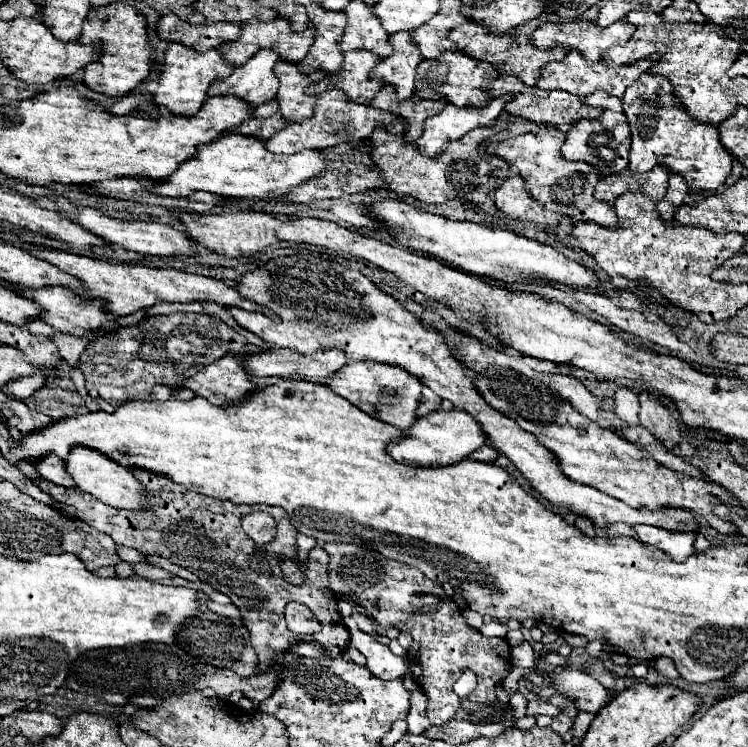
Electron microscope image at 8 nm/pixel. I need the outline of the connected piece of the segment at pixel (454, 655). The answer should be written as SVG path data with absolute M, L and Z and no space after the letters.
M330 542L324 544L324 550L330 556L328 578L336 594L350 596L354 602L362 604L382 628L394 626L398 628L399 636L402 632L412 636L412 646L404 649L410 672L426 694L426 716L430 724L442 726L442 722L448 722L462 704L462 698L456 696L452 684L466 668L474 670L477 677L476 689L468 694L468 698L474 702L494 702L494 684L504 680L512 666L506 658L484 650L488 644L487 637L466 624L451 598L438 596L442 592L440 584L430 582L418 568L386 560L382 554L366 546Z

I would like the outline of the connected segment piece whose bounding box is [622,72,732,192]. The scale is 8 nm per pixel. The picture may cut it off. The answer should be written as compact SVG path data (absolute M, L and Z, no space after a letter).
M644 72L624 92L622 102L632 130L628 172L648 172L654 164L664 164L670 172L686 178L690 192L718 190L726 182L732 170L732 156L720 142L718 126L692 118L666 76Z

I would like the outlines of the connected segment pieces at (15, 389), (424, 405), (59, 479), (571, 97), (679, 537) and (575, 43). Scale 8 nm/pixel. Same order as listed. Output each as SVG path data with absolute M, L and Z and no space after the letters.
M34 374L34 378L18 378L14 382L8 382L4 388L18 400L28 398L30 394L34 394L34 390L38 390L38 386L42 386L46 378L42 378L42 374Z
M424 388L424 390L422 390L422 402L420 402L420 406L418 406L418 418L426 416L426 414L430 414L430 412L440 410L440 404L442 404L442 398L436 396L434 392L430 392L428 388Z
M48 454L48 456L44 456L44 458L38 458L38 460L34 460L32 464L34 464L34 468L38 470L38 474L40 474L42 478L52 480L52 482L56 482L56 484L60 484L60 486L74 486L74 480L72 480L72 478L66 474L66 470L64 470L62 458L58 458L56 454Z
M508 74L500 76L494 82L492 90L494 90L494 96L502 96L502 94L512 96L512 100L506 102L506 110L510 114L518 114L518 116L522 116L526 120L534 120L534 122L542 122L542 124L552 124L552 126L560 126L564 122L578 122L578 120L584 120L584 118L598 118L598 114L604 112L602 108L588 106L584 102L584 98L580 98L576 94L570 94L566 90L542 90L538 86L528 86L520 78L508 76Z
M634 526L634 530L638 532L638 540L644 544L650 544L658 550L664 550L666 554L670 554L676 562L686 560L690 554L694 554L694 540L698 536L698 532L694 534L686 534L686 532L670 532L670 530L662 530L662 528L654 528L654 526Z
M576 18L568 22L546 22L534 34L532 42L538 48L554 48L556 44L566 44L568 48L582 50L582 54L596 62L602 54L616 44L626 44L634 34L634 26L626 20L618 20L612 26L600 28L592 20Z

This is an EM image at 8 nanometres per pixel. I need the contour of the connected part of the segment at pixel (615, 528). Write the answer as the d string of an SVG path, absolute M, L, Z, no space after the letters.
M610 524L608 526L608 538L616 538L616 536L630 536L630 538L636 538L636 532L626 526L626 524Z

